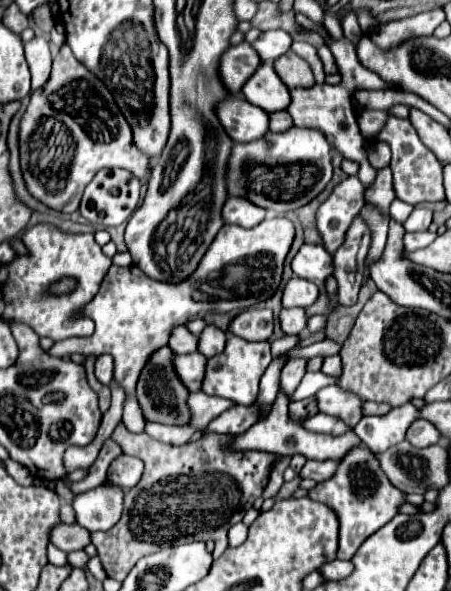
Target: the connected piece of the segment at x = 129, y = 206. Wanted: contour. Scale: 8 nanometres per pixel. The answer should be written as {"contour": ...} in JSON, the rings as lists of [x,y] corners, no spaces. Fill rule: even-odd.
{"contour":[[[104,168],[86,186],[82,202],[80,202],[80,214],[92,224],[120,226],[138,208],[138,200],[140,200],[140,182],[138,182],[138,178],[134,178],[128,170],[122,170],[122,168],[112,168],[112,170]]]}

